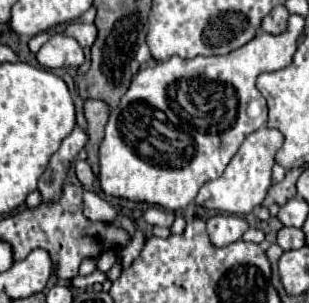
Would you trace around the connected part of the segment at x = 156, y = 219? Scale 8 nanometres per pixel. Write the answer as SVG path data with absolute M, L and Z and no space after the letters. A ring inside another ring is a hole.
M149 208L143 214L143 218L145 218L145 222L149 222L153 226L165 226L165 228L169 228L173 224L175 214L169 212L169 210L163 210L163 208Z

